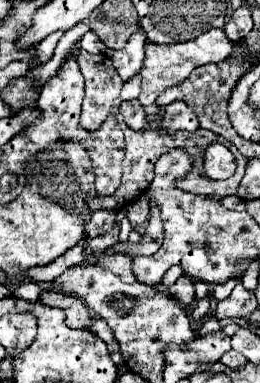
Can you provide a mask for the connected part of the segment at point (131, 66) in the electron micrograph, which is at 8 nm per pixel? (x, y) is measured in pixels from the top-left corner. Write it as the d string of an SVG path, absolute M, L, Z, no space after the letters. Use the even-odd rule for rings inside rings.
M140 30L128 40L124 50L106 50L106 56L114 62L114 68L124 82L140 72L144 60L144 44L146 44L146 34Z

